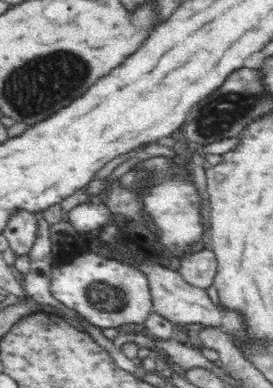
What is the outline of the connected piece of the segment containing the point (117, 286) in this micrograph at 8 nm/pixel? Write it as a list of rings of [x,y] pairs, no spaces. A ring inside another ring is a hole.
[[[83,254],[67,264],[55,268],[49,278],[49,291],[59,302],[83,315],[89,322],[99,328],[118,328],[121,326],[143,325],[149,315],[154,312],[152,307],[150,282],[145,273],[133,266],[125,266],[115,260],[107,260],[97,254]]]

